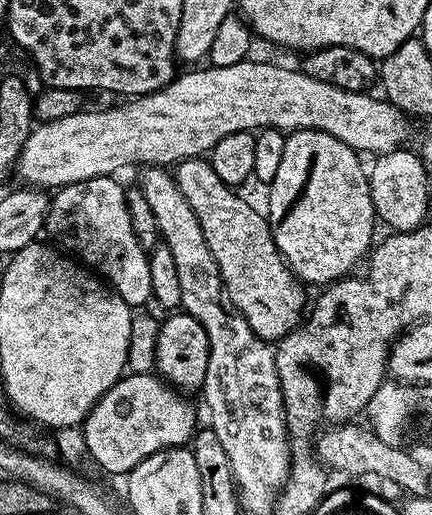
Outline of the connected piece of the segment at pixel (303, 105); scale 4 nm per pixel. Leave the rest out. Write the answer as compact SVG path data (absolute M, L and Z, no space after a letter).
M250 57L244 59L241 63L236 63L230 67L215 67L212 65L202 66L200 69L189 69L184 73L178 74L171 80L167 86L158 91L153 91L150 95L142 95L140 97L130 98L128 101L121 101L118 107L105 107L102 111L88 111L82 109L77 111L71 117L59 117L59 121L47 121L46 123L37 123L33 128L33 132L27 137L27 145L23 145L23 153L19 153L16 174L21 174L22 184L28 185L33 189L60 189L71 185L72 183L85 183L89 179L98 179L101 175L110 177L116 176L116 171L121 171L124 167L129 167L132 163L141 163L140 165L176 165L183 159L204 156L206 153L212 152L214 145L219 141L223 141L223 137L227 137L231 133L239 133L240 131L258 132L262 129L276 129L283 132L306 131L307 129L315 129L323 133L331 133L331 137L335 137L339 141L346 143L348 147L352 147L358 153L380 153L400 148L405 138L409 135L410 120L399 110L393 107L384 98L372 99L369 93L359 91L344 91L330 83L324 83L318 79L311 78L305 74L304 70L297 69L292 71L289 67L276 67L273 63L256 63L256 58Z

